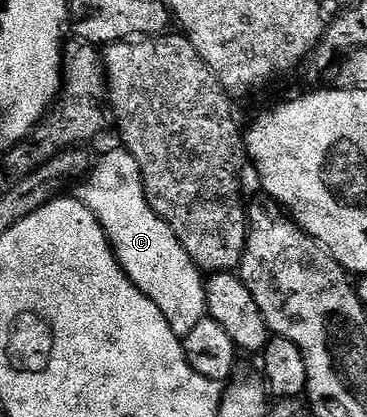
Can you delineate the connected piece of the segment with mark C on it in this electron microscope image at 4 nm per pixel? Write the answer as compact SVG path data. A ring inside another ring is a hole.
M124 150L109 152L102 160L98 159L94 163L89 175L83 181L83 187L85 189L79 193L79 199L87 206L87 210L91 210L91 214L95 214L95 218L103 226L121 269L129 275L131 282L140 292L147 294L147 298L151 298L151 302L155 302L155 306L163 310L163 318L167 318L171 330L175 330L177 336L184 338L187 334L191 334L191 330L195 330L195 326L199 326L199 322L207 316L206 281L193 264L187 250L183 250L179 238L175 238L175 234L167 226L167 222L160 220L155 210L151 210L143 190L139 162L135 162L135 158L131 158L131 154Z

